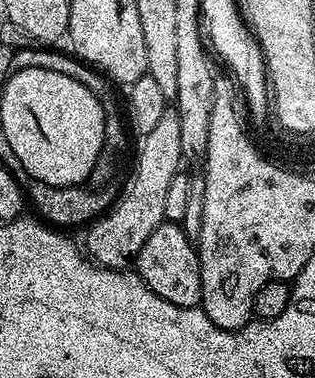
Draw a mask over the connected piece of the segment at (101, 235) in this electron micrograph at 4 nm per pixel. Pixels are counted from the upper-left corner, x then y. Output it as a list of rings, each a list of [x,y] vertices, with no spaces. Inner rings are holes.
[[[166,113],[150,133],[146,133],[140,140],[140,148],[136,151],[136,164],[132,167],[132,172],[128,175],[128,180],[124,183],[124,188],[118,191],[118,198],[113,202],[110,210],[101,215],[87,228],[88,247],[86,251],[95,262],[102,267],[115,267],[124,269],[135,260],[136,254],[146,245],[146,237],[154,233],[161,223],[165,222],[168,211],[168,194],[172,191],[172,182],[176,179],[176,170],[184,159],[182,153],[182,125],[180,117],[175,113]]]

